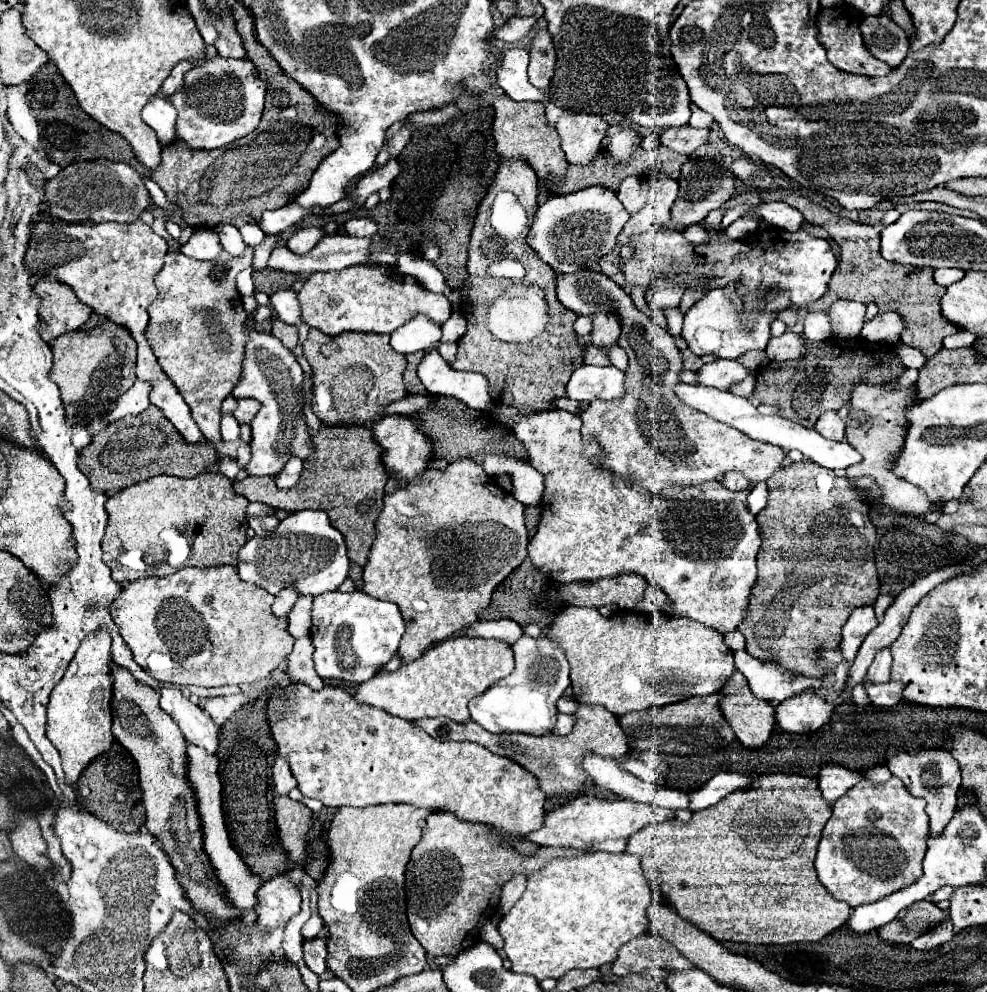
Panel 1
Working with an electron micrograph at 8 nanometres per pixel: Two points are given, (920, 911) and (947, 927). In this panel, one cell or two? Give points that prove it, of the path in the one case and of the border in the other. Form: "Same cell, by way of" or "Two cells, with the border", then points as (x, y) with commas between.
Two cells, with the border (911, 945), (919, 936), (936, 928), (941, 922), (949, 918)

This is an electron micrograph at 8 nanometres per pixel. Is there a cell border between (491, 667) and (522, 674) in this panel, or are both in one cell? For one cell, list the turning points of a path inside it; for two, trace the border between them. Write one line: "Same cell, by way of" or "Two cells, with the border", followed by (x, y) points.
Two cells, with the border (470, 721), (470, 712), (468, 711), (470, 701), (475, 696), (486, 692), (489, 686), (506, 678), (513, 671), (515, 659), (512, 645)

